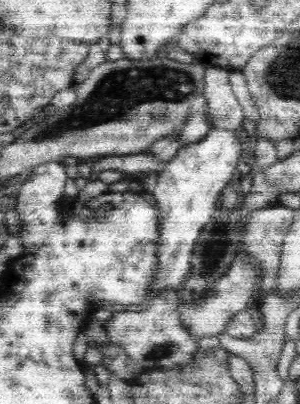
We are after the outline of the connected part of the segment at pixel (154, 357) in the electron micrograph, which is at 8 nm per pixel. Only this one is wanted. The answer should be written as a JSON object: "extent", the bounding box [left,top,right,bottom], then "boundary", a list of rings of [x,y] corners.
{"extent":[104,288,201,371],"boundary":[[[166,288],[146,305],[146,310],[113,312],[111,319],[104,323],[111,341],[118,344],[130,359],[147,371],[179,368],[186,365],[201,349],[198,348],[198,338],[190,335],[183,326],[177,310],[179,299],[176,293],[174,288]]]}

